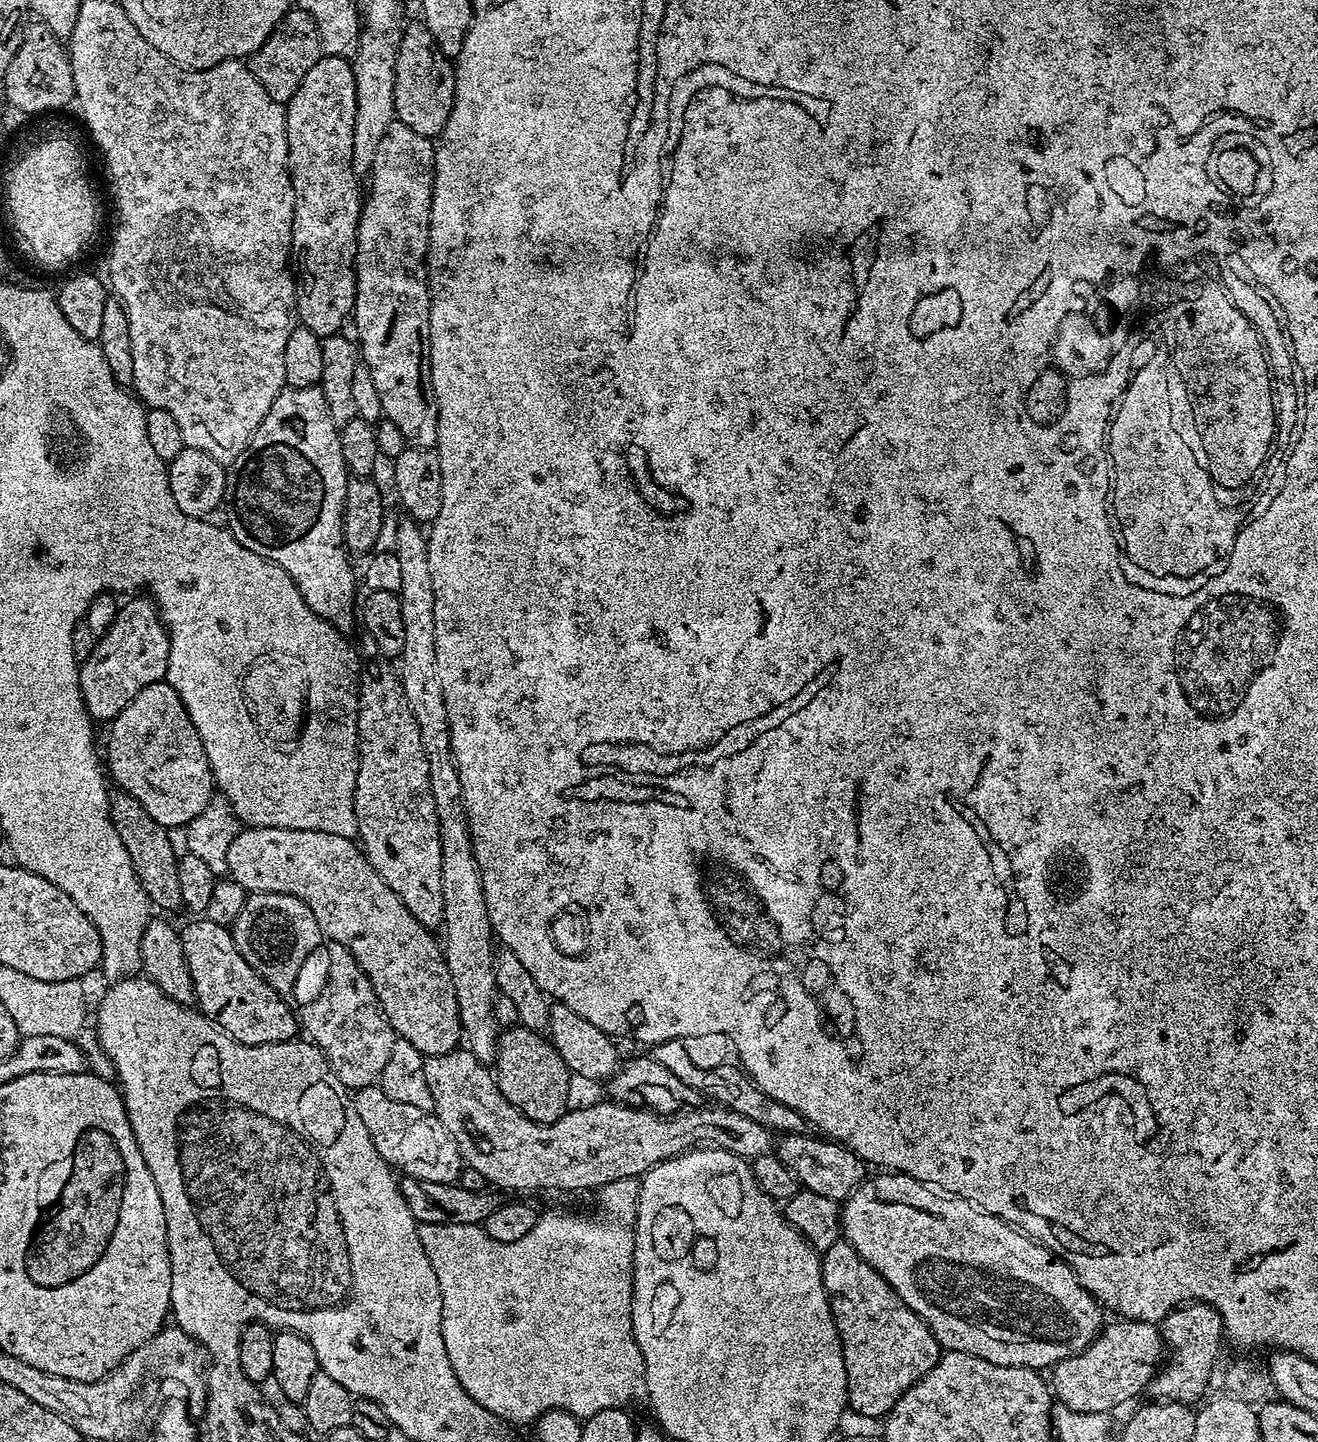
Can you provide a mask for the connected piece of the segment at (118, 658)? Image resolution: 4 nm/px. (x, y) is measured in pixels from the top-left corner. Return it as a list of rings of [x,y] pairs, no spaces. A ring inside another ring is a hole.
[[[144,594],[125,600],[128,601],[117,607],[110,630],[95,641],[93,652],[78,668],[84,709],[96,722],[110,722],[126,710],[138,690],[164,680],[168,675],[170,638],[155,603]]]

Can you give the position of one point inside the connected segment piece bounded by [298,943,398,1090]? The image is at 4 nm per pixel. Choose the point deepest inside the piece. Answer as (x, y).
(345, 1019)

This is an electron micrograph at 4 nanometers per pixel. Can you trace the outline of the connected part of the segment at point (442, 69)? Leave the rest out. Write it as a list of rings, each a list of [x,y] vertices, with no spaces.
[[[409,19],[403,25],[400,44],[397,46],[396,73],[394,74],[395,119],[410,126],[414,134],[429,138],[439,137],[450,118],[456,93],[456,70],[453,61],[438,50],[434,34],[424,25],[423,19]]]

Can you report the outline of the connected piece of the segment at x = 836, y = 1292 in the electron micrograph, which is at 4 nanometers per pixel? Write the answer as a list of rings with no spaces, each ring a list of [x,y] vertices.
[[[839,1238],[822,1252],[820,1269],[828,1305],[842,1342],[848,1403],[862,1414],[883,1418],[896,1405],[900,1395],[935,1366],[942,1351],[940,1343],[926,1322],[894,1294],[886,1278],[866,1263],[847,1240]]]

